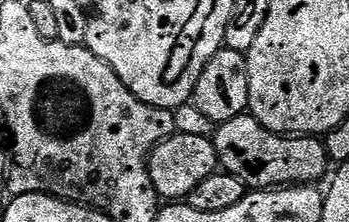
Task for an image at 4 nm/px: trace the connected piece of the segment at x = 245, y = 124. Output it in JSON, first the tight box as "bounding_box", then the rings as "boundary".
{"bounding_box":[212,113,331,191],"boundary":[[[249,113],[217,124],[212,138],[221,170],[240,177],[247,189],[269,191],[287,185],[314,185],[319,182],[317,179],[327,178],[326,167],[331,166],[321,138],[280,135],[260,126]]]}

